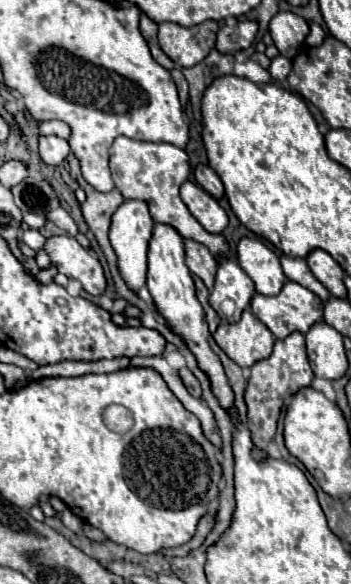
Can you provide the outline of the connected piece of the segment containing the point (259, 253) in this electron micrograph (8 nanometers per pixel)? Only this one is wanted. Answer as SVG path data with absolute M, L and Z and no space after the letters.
M240 239L236 245L238 263L250 275L256 291L262 295L278 295L286 275L282 271L278 255L266 247L260 239Z

